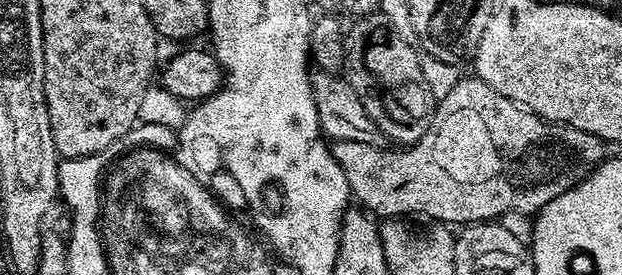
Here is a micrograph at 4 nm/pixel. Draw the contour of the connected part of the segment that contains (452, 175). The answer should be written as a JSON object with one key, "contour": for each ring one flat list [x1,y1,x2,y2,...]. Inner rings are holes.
{"contour":[[461,77,457,84,454,85,454,89,451,89,450,93,446,95,446,97,442,97,436,105,436,111,432,115,432,120,430,121,430,125,426,129,426,133,423,135,423,137,420,138,419,141,417,141,414,144,405,146,403,149,392,149,396,151,383,151,382,148,380,148,380,145,377,145,376,143,363,143,362,141,346,141,345,139,338,139,335,140,331,144,332,148,332,156,336,158,338,161,338,165,342,165,342,173,346,173,346,181,348,182,348,189,351,195,351,198,353,200,356,199,361,208,363,210,371,213,373,216,379,217,381,220,386,219,395,219,397,217,408,217,404,215,412,215,417,211,420,215,425,215,426,218,432,219,428,221,435,221,437,224,440,225,453,225,452,223,460,223,459,225,467,225,470,223,486,223,489,221,496,221,501,218,502,215,508,214,511,211,517,211,520,214,524,214,526,216,532,217,535,216,537,211,541,211,543,207,547,205,550,201,554,201,554,197,558,197,562,193,566,193,571,187,574,185,578,185,580,182,582,182,583,179,585,179,594,168,600,166,601,163,604,162,606,158,606,144,603,139,599,139,598,137,594,137,590,133,586,133,582,129,574,129,570,125,566,125,565,123,551,123,548,119,541,119,539,115,536,115,533,113,533,111,527,110,520,106,518,103,512,102,512,100,507,99,506,97,502,97,502,93,498,93,495,89,493,89,490,85,486,85,484,82,480,80,479,77,471,77,472,79,467,79,467,77]]}

